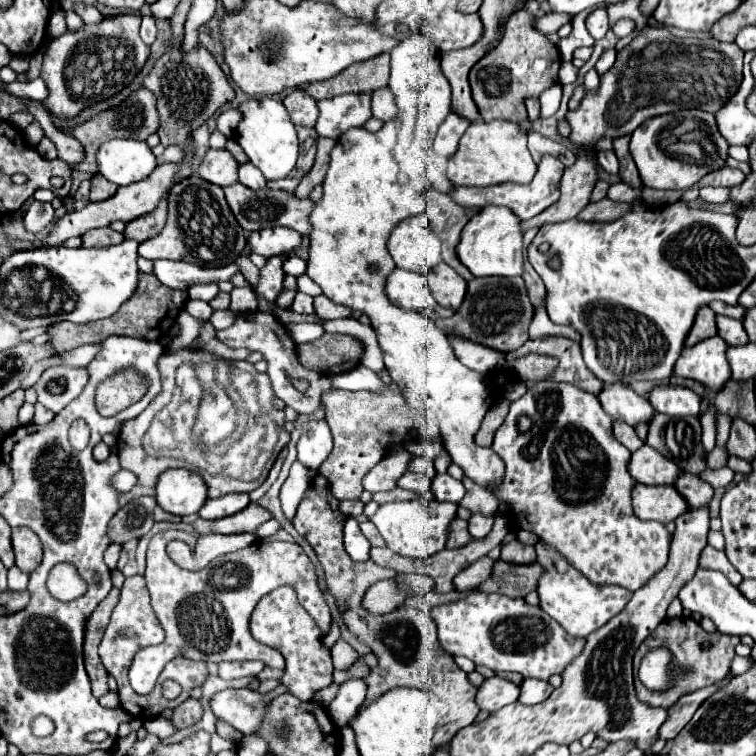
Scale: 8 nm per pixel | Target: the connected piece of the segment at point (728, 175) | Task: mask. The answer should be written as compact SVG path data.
M721 168L721 170L715 170L711 174L707 174L697 186L727 186L727 188L733 188L733 186L739 186L741 182L745 180L745 174L741 170L733 170L733 168Z

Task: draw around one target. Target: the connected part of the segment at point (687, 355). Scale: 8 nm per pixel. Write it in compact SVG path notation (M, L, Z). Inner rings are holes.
M713 336L691 348L685 348L675 364L675 374L683 378L691 378L707 386L713 394L717 394L725 382L731 378L731 368L725 358L727 342L723 338Z

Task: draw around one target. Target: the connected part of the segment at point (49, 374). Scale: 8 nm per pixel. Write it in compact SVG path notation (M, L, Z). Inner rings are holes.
M53 366L41 374L37 380L37 400L53 410L59 412L65 408L73 398L77 398L87 384L89 374L87 368L71 368L71 366Z

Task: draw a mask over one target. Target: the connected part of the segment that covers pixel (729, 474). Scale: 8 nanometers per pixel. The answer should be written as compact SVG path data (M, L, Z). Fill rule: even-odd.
M723 466L719 470L711 470L711 468L705 468L701 474L699 474L705 482L709 482L713 488L725 488L733 482L733 476L735 472L729 468L729 466Z

